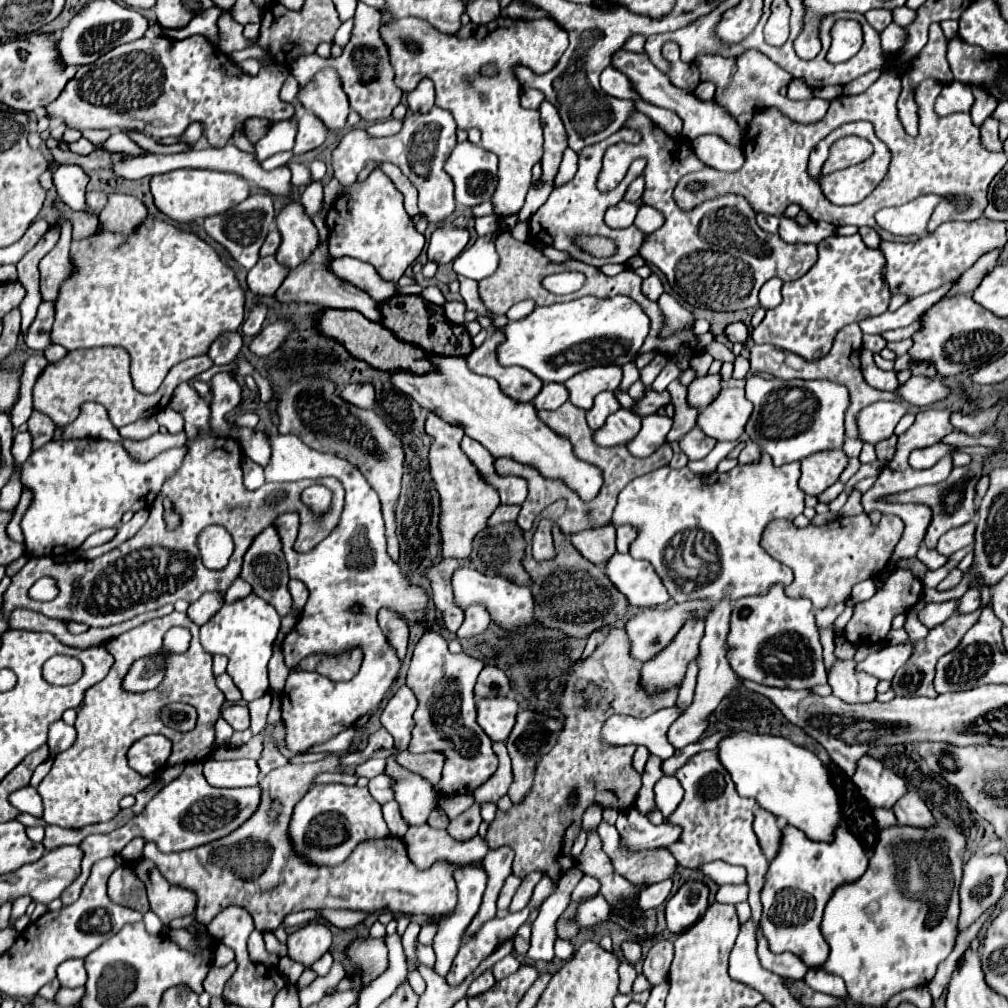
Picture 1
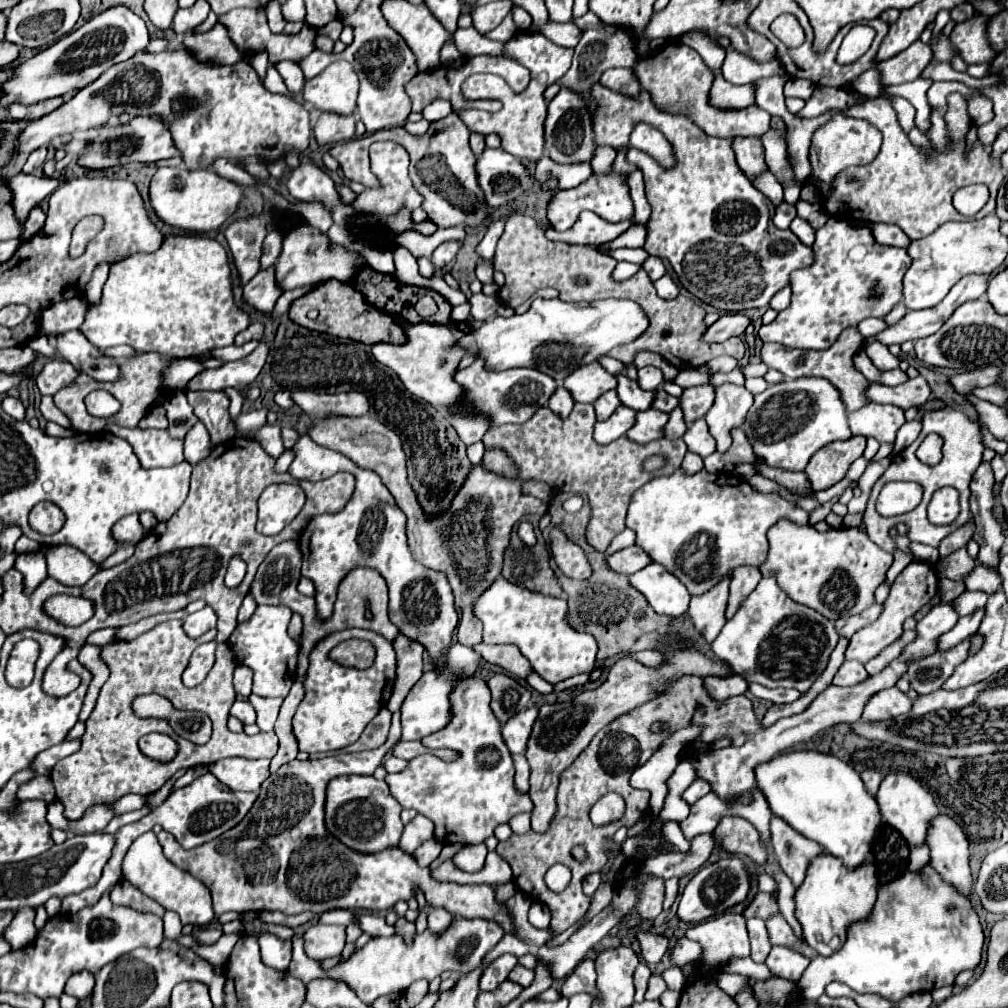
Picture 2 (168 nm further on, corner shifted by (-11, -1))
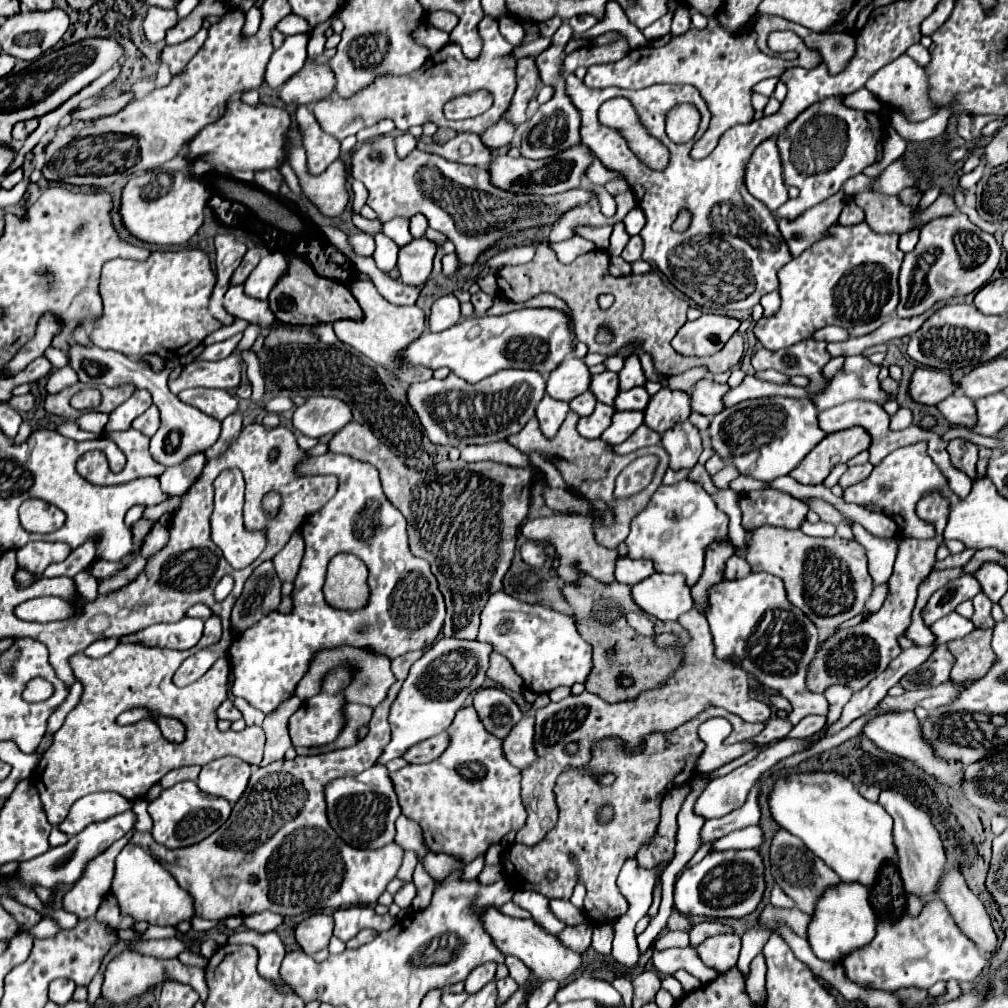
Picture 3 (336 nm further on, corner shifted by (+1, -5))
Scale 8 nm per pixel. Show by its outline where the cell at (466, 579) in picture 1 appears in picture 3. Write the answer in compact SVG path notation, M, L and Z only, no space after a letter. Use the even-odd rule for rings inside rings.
M502 590L490 594L480 614L476 640L490 644L494 652L506 656L514 670L522 676L524 686L536 694L584 682L592 668L592 648L576 632L570 616L536 604L526 604Z

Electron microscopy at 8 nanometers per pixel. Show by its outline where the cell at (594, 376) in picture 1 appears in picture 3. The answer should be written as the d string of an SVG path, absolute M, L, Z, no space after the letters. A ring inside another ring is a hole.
M568 356L564 364L560 364L546 382L546 392L554 400L570 402L578 394L590 390L590 372L584 360L578 360L576 356Z

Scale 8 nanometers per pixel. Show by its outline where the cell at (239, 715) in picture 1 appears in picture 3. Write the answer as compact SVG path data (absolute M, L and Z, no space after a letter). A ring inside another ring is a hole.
M226 700L224 704L220 704L220 708L218 708L218 718L220 720L230 720L230 722L236 722L236 720L240 720L242 718L242 714L240 714L240 710L230 702L230 700Z

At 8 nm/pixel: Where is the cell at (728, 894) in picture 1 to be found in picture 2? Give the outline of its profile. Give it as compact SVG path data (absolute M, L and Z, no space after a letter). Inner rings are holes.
M756 894L756 898L748 904L746 912L744 912L744 918L762 918L762 920L768 920L774 912L780 912L778 910L778 900L772 898L772 894Z

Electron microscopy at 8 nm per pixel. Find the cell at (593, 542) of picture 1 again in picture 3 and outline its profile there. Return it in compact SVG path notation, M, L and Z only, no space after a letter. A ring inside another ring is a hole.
M618 556L618 560L616 560L614 576L622 584L632 586L632 584L636 584L638 580L644 580L650 574L654 574L650 560L632 560L628 556Z

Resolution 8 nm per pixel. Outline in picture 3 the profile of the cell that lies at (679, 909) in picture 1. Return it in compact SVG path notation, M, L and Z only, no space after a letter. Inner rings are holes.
M756 850L712 852L682 874L674 888L674 906L684 916L742 918L750 914L764 894L764 864Z

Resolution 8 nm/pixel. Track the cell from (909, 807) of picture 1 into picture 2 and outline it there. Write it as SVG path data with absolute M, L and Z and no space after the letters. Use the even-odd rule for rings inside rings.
M946 814L932 820L928 832L928 846L932 856L932 868L942 876L944 882L954 886L962 896L972 894L972 874L968 864L968 840L962 828Z

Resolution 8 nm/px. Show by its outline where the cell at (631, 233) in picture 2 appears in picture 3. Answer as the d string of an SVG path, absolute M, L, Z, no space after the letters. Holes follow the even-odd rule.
M638 206L632 208L632 210L626 214L626 218L624 218L624 226L626 226L626 232L628 232L630 236L640 234L640 230L644 228L644 214L640 212Z

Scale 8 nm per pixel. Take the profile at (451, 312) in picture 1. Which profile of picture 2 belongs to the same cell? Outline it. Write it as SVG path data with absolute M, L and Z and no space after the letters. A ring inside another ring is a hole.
M462 304L462 306L454 306L452 308L452 314L450 314L450 326L456 328L458 324L464 324L470 316L470 304Z

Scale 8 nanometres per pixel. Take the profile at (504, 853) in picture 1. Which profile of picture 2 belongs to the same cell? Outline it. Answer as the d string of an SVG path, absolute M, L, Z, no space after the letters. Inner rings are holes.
M458 918L458 920L452 920L452 924L440 934L432 932L430 928L426 928L422 934L416 932L412 944L406 944L404 938L398 934L390 938L382 938L382 936L372 938L366 946L352 952L348 960L332 966L330 970L324 970L322 962L308 958L302 946L302 938L294 938L292 940L294 944L292 962L290 962L288 972L294 978L302 980L304 984L316 978L332 978L332 980L344 982L356 992L356 996L364 1004L372 1004L380 996L390 996L390 994L402 996L414 982L418 980L430 982L436 976L440 976L444 970L466 974L466 972L472 972L474 968L480 968L486 952L490 952L490 948L494 948L498 940L502 940L502 936L504 936L504 930L496 922L476 920L476 918L472 920Z

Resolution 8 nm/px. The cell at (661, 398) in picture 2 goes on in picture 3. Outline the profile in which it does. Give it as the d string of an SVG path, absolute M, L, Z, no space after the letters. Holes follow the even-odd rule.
M634 388L630 392L620 392L614 406L618 410L644 410L648 402L650 402L650 394L646 392L646 388Z

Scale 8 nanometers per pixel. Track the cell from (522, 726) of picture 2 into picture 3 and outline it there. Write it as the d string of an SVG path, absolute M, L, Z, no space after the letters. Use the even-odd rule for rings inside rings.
M524 716L512 730L510 734L502 740L504 746L504 756L506 760L516 766L516 768L526 768L536 760L534 754L534 744L532 744L532 736L534 736L534 716Z

